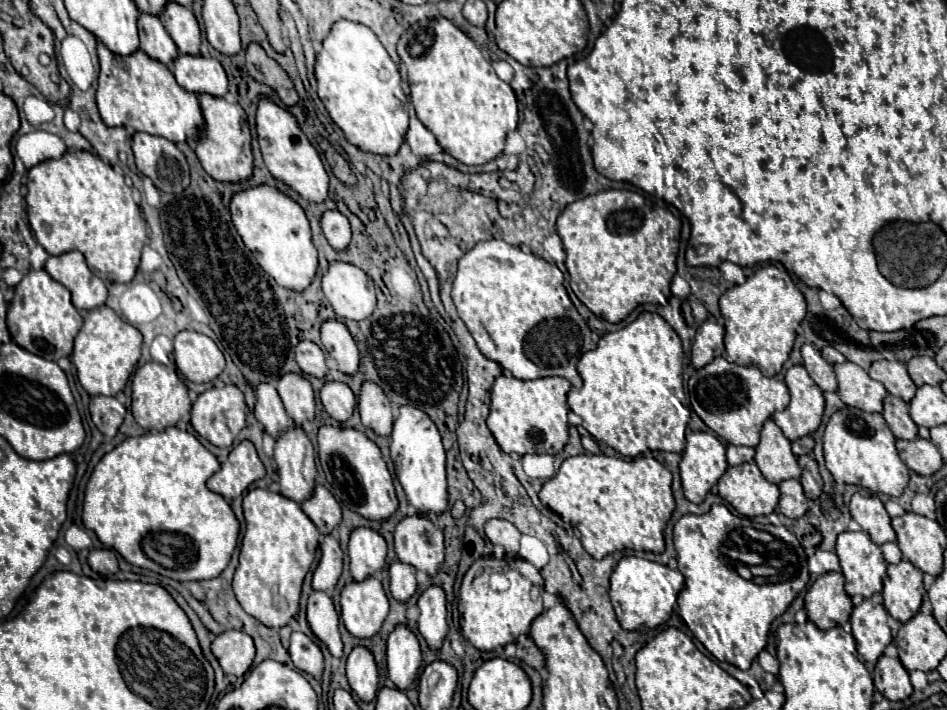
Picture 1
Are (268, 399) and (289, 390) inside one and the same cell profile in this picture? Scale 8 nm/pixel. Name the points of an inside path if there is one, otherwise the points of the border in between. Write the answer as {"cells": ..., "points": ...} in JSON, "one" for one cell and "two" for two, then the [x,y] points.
{"cells":"two","points":[[276,387],[276,390],[278,391],[278,394],[280,395],[282,402],[284,403],[285,411],[288,413],[289,419],[291,419],[293,425]]}

